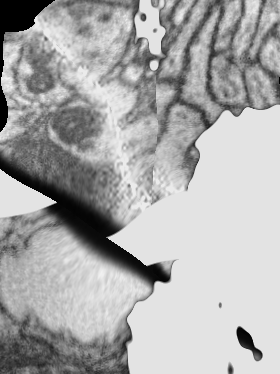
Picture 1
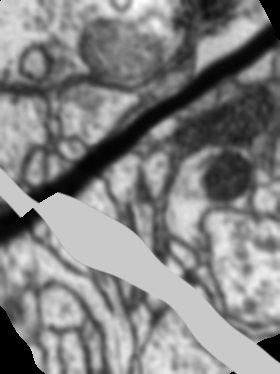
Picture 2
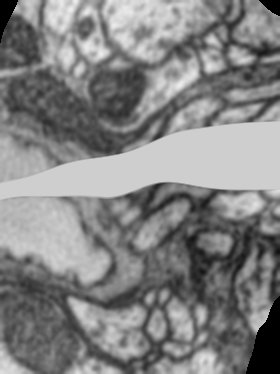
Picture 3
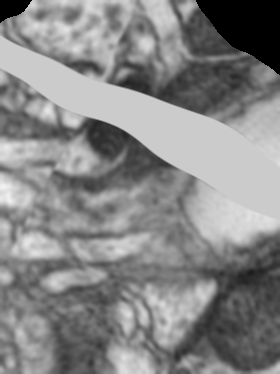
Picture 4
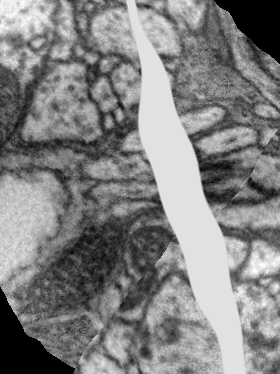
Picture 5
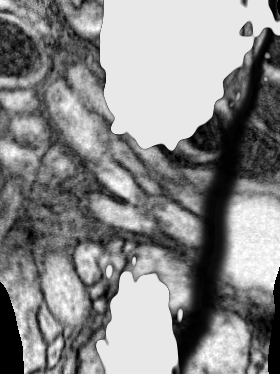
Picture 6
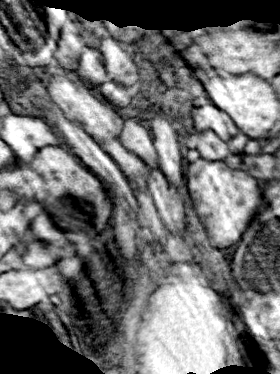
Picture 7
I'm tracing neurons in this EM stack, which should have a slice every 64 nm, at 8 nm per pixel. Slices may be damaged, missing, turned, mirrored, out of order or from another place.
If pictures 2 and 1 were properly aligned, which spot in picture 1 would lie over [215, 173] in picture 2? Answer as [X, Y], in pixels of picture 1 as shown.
[88, 133]

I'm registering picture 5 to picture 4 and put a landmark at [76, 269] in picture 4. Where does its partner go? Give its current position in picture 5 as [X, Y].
[193, 131]

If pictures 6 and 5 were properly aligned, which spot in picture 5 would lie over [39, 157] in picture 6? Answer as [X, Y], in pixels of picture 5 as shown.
[278, 107]

